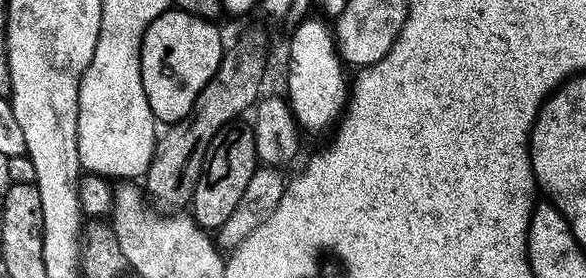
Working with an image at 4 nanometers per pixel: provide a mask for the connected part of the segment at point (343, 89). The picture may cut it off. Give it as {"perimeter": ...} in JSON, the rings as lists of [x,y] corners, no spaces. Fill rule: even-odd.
{"perimeter":[[[311,18],[303,21],[294,30],[289,42],[288,105],[296,123],[304,131],[330,129],[346,109],[349,97],[349,80],[345,78],[344,63],[335,49],[334,33],[330,25],[321,20]]]}

